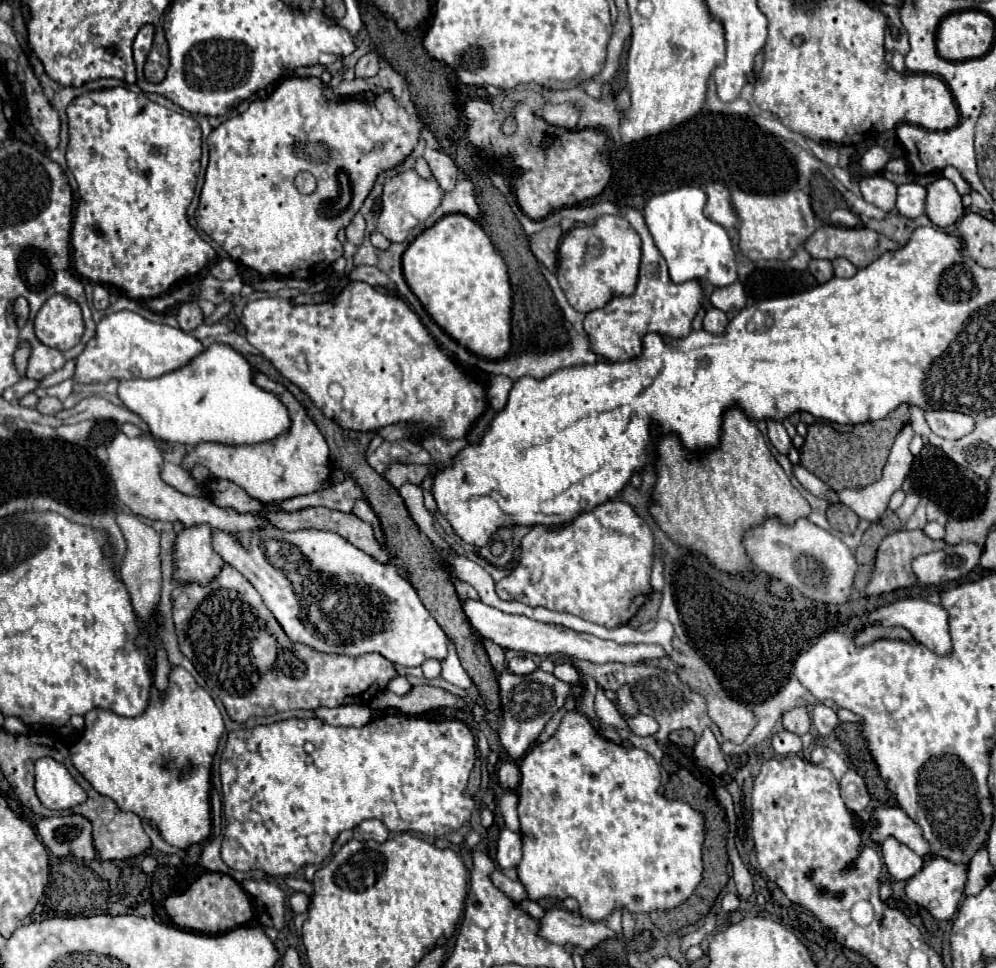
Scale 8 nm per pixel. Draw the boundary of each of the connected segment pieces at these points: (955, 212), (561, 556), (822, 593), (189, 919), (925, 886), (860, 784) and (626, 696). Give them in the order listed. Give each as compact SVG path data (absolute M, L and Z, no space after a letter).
M938 177L926 189L926 215L936 227L954 225L964 215L962 197L958 195L952 181L948 181L946 177Z
M608 501L604 505L598 505L594 511L590 513L582 513L574 523L570 523L568 527L564 529L546 529L546 527L532 527L520 541L520 559L518 559L518 565L512 569L512 573L504 579L500 579L496 583L496 595L504 601L520 601L520 603L540 603L540 607L546 607L550 611L560 611L560 613L570 613L570 615L578 615L590 623L598 623L598 625L606 625L608 629L614 629L614 627L620 627L620 625L626 625L636 613L638 609L646 603L646 599L650 597L652 593L652 585L650 585L650 571L652 571L652 553L654 553L654 535L652 535L652 529L650 525L634 511L632 505L628 503L622 503L622 501Z
M766 519L764 525L752 529L746 535L744 543L746 551L750 551L750 557L760 571L782 579L788 587L808 597L810 601L842 605L852 599L854 575L858 569L854 553L842 543L842 539L820 529L808 519L798 519L794 527L782 525L778 519Z
M204 873L192 883L192 889L188 889L182 895L170 895L164 901L164 907L172 921L190 931L202 931L210 935L220 935L226 931L232 931L236 927L246 925L252 921L252 901L246 895L246 891L230 877L224 873Z
M932 857L924 863L924 867L908 881L906 885L906 895L926 907L934 919L950 919L960 901L964 899L964 887L966 887L966 881L968 881L968 865L960 865L960 863L952 863L944 857Z
M850 769L842 777L842 781L840 781L840 793L842 793L842 799L844 799L846 807L852 809L854 813L860 813L870 803L870 795L868 795L868 789L866 789L866 781L854 769Z
M622 685L618 691L616 691L616 709L622 717L634 717L640 713L638 709L638 701L634 697L634 691L632 691L632 685Z

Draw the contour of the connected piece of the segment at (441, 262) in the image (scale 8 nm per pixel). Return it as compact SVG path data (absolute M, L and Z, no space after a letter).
M462 213L442 217L410 243L402 257L402 269L414 295L452 339L486 359L508 355L512 307L508 269L474 219Z

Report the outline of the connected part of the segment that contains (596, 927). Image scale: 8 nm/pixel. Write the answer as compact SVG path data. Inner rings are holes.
M552 909L544 915L540 935L558 945L570 943L570 945L580 945L584 949L594 949L598 943L618 937L604 923L582 919L580 915L568 913L564 909Z

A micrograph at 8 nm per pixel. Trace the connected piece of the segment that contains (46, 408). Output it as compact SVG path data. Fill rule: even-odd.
M42 397L42 399L38 401L36 409L38 409L42 415L52 415L52 413L62 411L62 401L56 399L56 397Z

